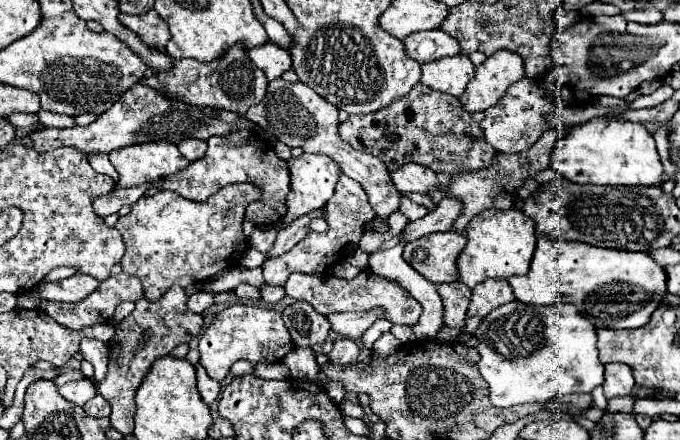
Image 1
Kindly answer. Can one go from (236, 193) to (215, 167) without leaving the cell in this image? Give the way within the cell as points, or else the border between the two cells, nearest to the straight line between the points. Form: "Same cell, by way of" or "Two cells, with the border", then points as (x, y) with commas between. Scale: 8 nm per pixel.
Two cells, with the border (191, 200), (195, 202), (207, 201), (208, 197), (231, 184), (254, 184), (261, 189), (261, 197), (247, 206), (245, 217)

